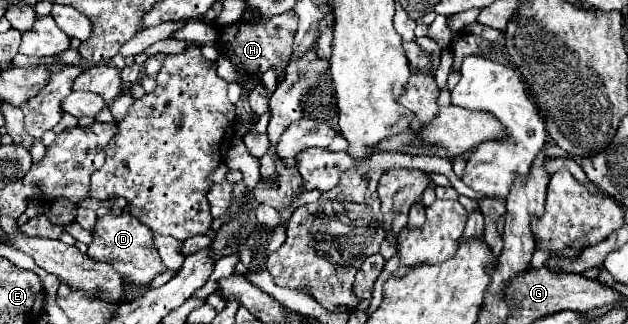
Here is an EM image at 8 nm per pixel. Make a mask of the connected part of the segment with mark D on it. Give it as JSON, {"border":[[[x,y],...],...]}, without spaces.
{"border":[[[122,213],[118,217],[114,217],[114,215],[98,217],[96,223],[94,223],[94,231],[92,231],[92,243],[88,245],[86,255],[92,257],[92,259],[96,259],[96,261],[112,263],[114,269],[122,275],[122,279],[124,279],[124,283],[128,287],[146,285],[156,275],[160,275],[160,273],[166,271],[166,267],[160,261],[160,255],[158,255],[158,251],[154,247],[152,229],[144,227],[144,223],[140,223],[130,213]]]}

